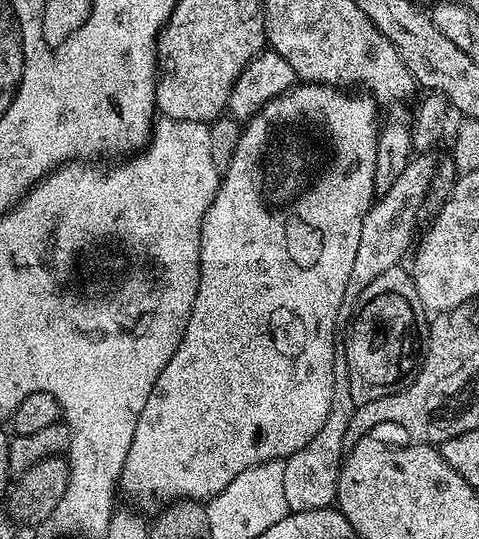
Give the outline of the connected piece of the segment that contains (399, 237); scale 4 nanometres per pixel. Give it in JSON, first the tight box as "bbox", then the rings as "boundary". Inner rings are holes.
{"bbox":[282,155,437,513],"boundary":[[[416,155],[409,161],[406,171],[390,183],[390,191],[379,194],[373,200],[368,213],[362,219],[362,235],[356,240],[354,263],[346,279],[346,291],[338,303],[338,316],[332,321],[332,354],[334,355],[334,395],[330,399],[330,415],[326,415],[326,423],[322,423],[322,431],[306,443],[298,452],[284,461],[282,475],[282,495],[286,495],[286,507],[294,513],[327,509],[335,502],[336,484],[341,464],[346,456],[344,437],[349,436],[348,428],[352,413],[357,405],[350,395],[350,375],[346,363],[346,343],[348,342],[348,326],[352,323],[354,310],[357,308],[360,292],[382,271],[390,271],[401,264],[404,252],[411,250],[412,232],[418,229],[416,216],[418,207],[422,207],[422,199],[426,199],[426,191],[430,187],[430,179],[434,177],[437,158],[432,155]]]}

